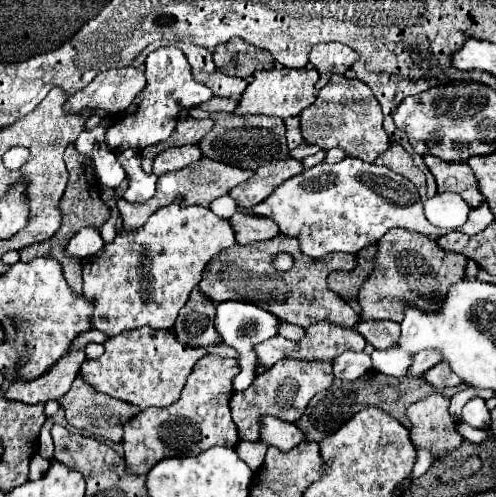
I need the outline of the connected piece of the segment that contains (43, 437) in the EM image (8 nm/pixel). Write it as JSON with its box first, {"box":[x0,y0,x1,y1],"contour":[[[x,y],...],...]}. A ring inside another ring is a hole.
{"box":[38,418,54,460],"contour":[[[47,418],[44,425],[41,428],[38,438],[38,454],[42,457],[51,460],[54,454],[54,444],[51,436],[51,428],[53,422]]]}

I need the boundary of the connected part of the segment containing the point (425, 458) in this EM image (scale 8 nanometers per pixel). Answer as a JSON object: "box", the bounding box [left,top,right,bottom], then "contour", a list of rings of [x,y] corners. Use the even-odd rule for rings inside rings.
{"box":[410,449,432,479],"contour":[[[426,449],[418,451],[418,459],[416,459],[416,465],[414,465],[414,469],[412,469],[410,479],[422,477],[422,475],[430,469],[430,465],[432,465],[432,455],[430,455],[430,451],[426,451]]]}

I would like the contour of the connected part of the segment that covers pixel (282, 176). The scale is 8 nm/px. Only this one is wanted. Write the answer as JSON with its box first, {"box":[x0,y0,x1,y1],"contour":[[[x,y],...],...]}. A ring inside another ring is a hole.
{"box":[228,157,304,209],"contour":[[[292,157],[284,159],[284,161],[276,161],[276,163],[270,163],[270,165],[264,165],[262,169],[258,169],[252,175],[252,179],[244,181],[244,185],[238,185],[228,195],[236,201],[236,205],[240,209],[250,209],[250,207],[258,205],[260,201],[264,201],[278,185],[282,185],[286,179],[298,175],[300,171],[304,171],[302,163]]]}

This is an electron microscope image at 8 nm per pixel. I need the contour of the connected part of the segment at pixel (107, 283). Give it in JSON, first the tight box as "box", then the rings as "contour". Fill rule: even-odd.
{"box":[82,203,236,337],"contour":[[[174,203],[174,205],[166,205],[166,207],[160,207],[156,213],[152,213],[152,215],[148,217],[148,221],[146,221],[140,229],[132,229],[132,231],[126,231],[126,227],[118,229],[116,239],[114,239],[112,243],[106,243],[104,249],[98,251],[96,255],[82,259],[84,297],[88,297],[88,301],[94,305],[92,327],[98,329],[98,331],[102,331],[102,333],[108,335],[108,337],[116,337],[116,335],[120,335],[120,333],[124,333],[124,331],[128,331],[128,329],[136,329],[136,327],[144,327],[144,325],[148,325],[148,327],[152,327],[152,329],[170,329],[170,327],[174,325],[176,317],[178,317],[178,311],[180,311],[180,309],[184,307],[184,303],[188,301],[190,291],[198,285],[206,263],[208,263],[216,253],[220,253],[222,249],[226,249],[226,247],[230,247],[230,245],[234,245],[234,243],[236,243],[236,241],[234,241],[234,231],[232,231],[230,223],[228,223],[226,219],[220,219],[218,215],[214,215],[208,207],[198,207],[198,205],[192,205],[192,207],[180,207],[180,205],[176,205],[176,203]]]}

